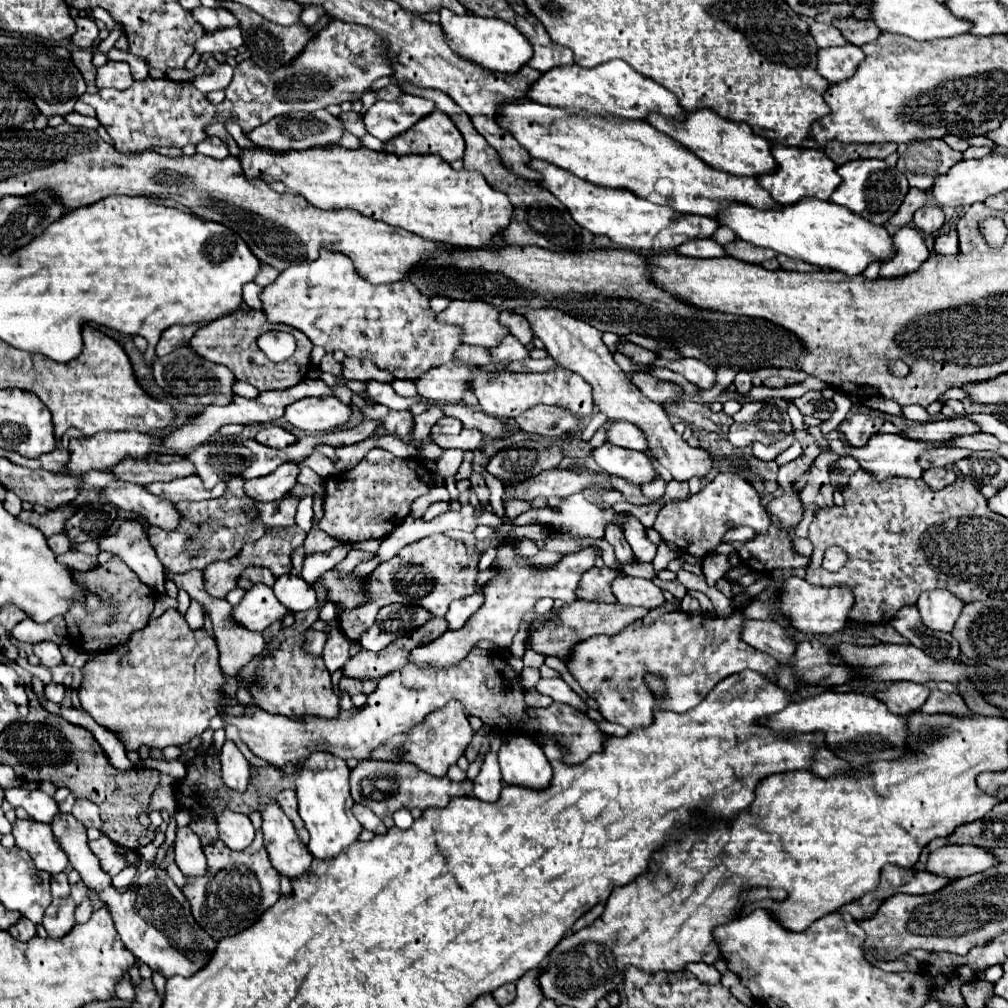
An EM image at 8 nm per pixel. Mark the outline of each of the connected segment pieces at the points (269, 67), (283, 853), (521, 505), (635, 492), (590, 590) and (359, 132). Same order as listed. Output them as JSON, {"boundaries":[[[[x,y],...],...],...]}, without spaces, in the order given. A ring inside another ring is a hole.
{"boundaries":[[[[222,1],[220,7],[228,9],[238,19],[238,27],[240,27],[240,31],[244,35],[244,45],[252,53],[250,59],[256,65],[260,65],[262,69],[266,69],[266,71],[276,71],[278,67],[290,65],[300,55],[300,51],[306,47],[306,43],[310,43],[316,37],[316,33],[312,33],[312,29],[302,25],[302,23],[282,27],[282,25],[276,25],[276,23],[270,23],[262,15],[256,15],[254,11],[248,11],[248,7],[240,7],[238,3],[224,3]]],[[[274,799],[262,807],[262,831],[266,851],[278,873],[296,879],[308,871],[314,857]]],[[[506,501],[503,503],[505,516],[515,518],[531,508],[531,503],[526,501]]],[[[612,477],[608,481],[612,483],[614,489],[618,489],[626,497],[628,503],[632,503],[632,505],[648,505],[648,499],[642,495],[640,487],[632,487],[632,483],[620,483],[618,479],[612,479]]],[[[592,567],[582,575],[582,581],[576,589],[578,599],[584,601],[600,601],[600,603],[616,603],[612,593],[612,581],[620,575],[618,567]]],[[[349,111],[347,115],[347,113],[342,112],[340,117],[342,121],[344,121],[345,129],[350,133],[353,133],[353,135],[355,135],[356,137],[361,138],[367,134],[367,131],[364,127],[363,119],[358,113]],[[346,116],[348,116],[348,119],[346,119]]]]}

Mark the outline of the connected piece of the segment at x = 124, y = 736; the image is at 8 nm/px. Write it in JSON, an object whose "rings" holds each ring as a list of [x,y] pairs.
{"rings":[[[168,609],[162,617],[152,619],[144,629],[132,633],[132,635],[130,635],[130,641],[126,643],[126,647],[128,647],[128,653],[126,653],[124,657],[118,655],[118,653],[100,653],[100,655],[92,657],[92,659],[86,663],[86,667],[82,669],[84,681],[82,681],[82,687],[78,689],[78,699],[80,699],[82,709],[84,709],[98,725],[102,725],[102,727],[106,727],[108,731],[112,731],[112,733],[124,743],[126,751],[134,751],[134,753],[138,753],[140,747],[164,749],[166,745],[186,745],[186,743],[190,743],[194,737],[200,737],[200,735],[206,731],[210,719],[218,715],[216,707],[218,707],[218,701],[220,701],[222,689],[224,689],[224,673],[222,673],[220,665],[218,665],[218,647],[216,647],[216,641],[214,641],[204,629],[192,631],[192,629],[188,627],[186,619],[184,619],[176,609]]]}

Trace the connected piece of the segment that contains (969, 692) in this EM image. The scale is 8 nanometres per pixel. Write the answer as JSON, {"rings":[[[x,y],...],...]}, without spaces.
{"rings":[[[960,681],[956,687],[958,687],[958,693],[964,697],[966,705],[970,707],[970,711],[980,713],[980,715],[988,715],[988,717],[1006,717],[1006,713],[1000,711],[1000,709],[996,709],[996,707],[992,707],[992,705],[984,699],[984,693],[978,691],[972,683]]]}

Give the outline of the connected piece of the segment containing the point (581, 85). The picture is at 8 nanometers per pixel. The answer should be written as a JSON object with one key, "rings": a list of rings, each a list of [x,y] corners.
{"rings":[[[606,61],[592,69],[584,69],[578,65],[556,67],[544,73],[538,83],[530,87],[530,99],[542,105],[570,109],[576,113],[590,113],[600,117],[612,115],[628,121],[646,121],[650,113],[660,113],[676,121],[686,119],[686,111],[680,107],[680,101],[674,93],[640,75],[626,61]]]}

